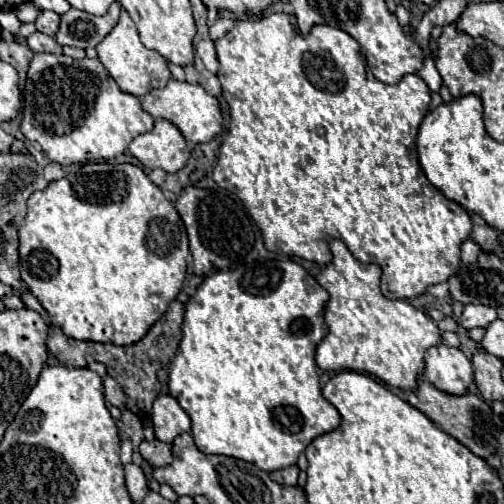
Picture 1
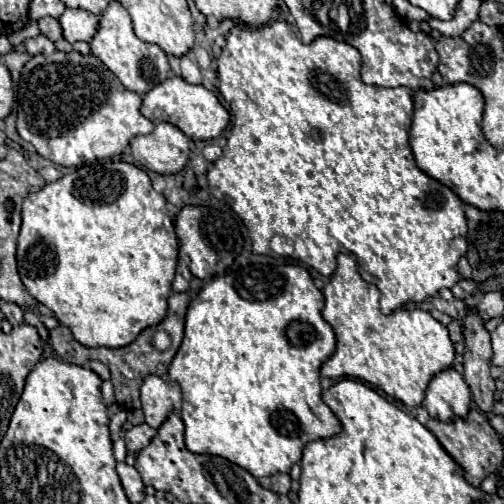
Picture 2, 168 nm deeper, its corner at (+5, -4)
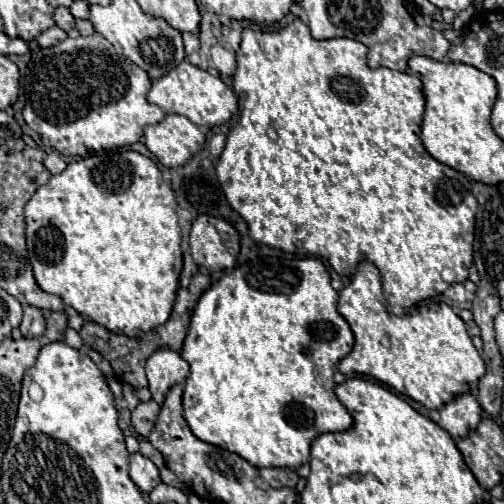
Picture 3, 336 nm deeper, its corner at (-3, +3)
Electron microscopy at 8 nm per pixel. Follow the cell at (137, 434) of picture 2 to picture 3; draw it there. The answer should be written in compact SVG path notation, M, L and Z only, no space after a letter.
M148 401L148 403L140 403L134 411L132 411L132 427L138 435L142 437L148 437L152 427L154 427L154 421L160 413L160 405L156 401Z

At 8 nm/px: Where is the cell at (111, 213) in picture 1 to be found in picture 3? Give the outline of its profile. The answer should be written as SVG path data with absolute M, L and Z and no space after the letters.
M108 151L102 155L92 155L80 161L70 163L62 173L52 175L50 181L32 195L32 199L26 203L26 243L28 243L28 259L34 269L34 279L38 287L46 293L62 297L62 301L70 307L74 307L82 317L98 323L100 327L108 329L110 333L116 335L126 335L126 337L140 337L142 333L156 329L164 325L172 313L174 301L176 301L176 289L178 289L178 277L182 271L182 231L178 227L178 215L176 215L176 199L174 191L168 183L162 181L162 175L156 167L156 163L136 151Z

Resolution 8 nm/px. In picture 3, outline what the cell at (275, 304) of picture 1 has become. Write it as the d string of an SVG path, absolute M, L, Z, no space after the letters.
M274 249L272 259L264 259L264 261L256 261L256 263L244 263L244 265L238 265L232 273L224 275L218 281L218 295L216 295L216 283L212 287L208 287L202 293L202 297L200 297L194 313L192 313L192 325L188 329L188 335L184 339L184 347L182 347L182 353L180 353L182 359L188 361L188 365L190 365L190 375L186 379L182 405L184 405L184 417L186 417L188 427L192 429L192 433L204 443L210 443L210 445L228 449L232 453L238 453L240 457L244 457L250 465L254 465L258 469L262 469L262 467L296 469L296 467L300 467L302 463L306 463L310 459L310 443L320 433L346 431L352 425L352 417L334 393L336 383L334 383L332 375L334 375L334 369L336 369L338 361L352 351L354 335L352 335L350 325L346 323L346 319L338 313L336 303L338 303L338 293L330 285L330 275L328 275L328 271L326 271L326 267L320 259L290 257L280 249Z

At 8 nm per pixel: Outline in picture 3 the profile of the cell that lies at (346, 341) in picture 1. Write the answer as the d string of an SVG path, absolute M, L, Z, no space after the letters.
M370 261L356 265L350 283L340 291L338 313L354 333L354 349L338 363L344 375L370 375L428 409L440 409L458 393L470 391L486 373L464 321L446 303L420 303L402 317L390 313L380 301L380 273Z

